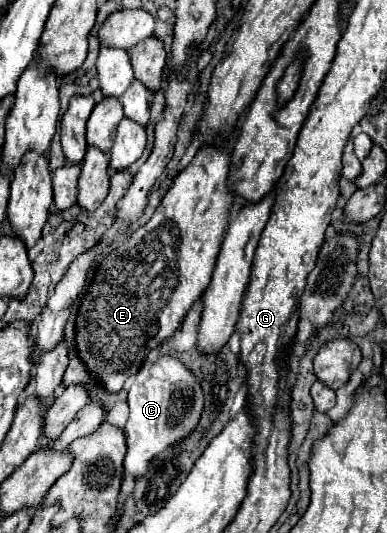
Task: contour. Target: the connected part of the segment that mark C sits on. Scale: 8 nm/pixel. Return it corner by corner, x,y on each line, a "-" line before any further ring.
163,355
155,363
145,361
137,373
135,383
129,389
129,419
125,423
127,435
127,455
123,461
125,473
133,479
139,479
143,471
151,465
151,461
183,441
195,431
203,411
205,411
205,393
201,387
201,379
177,357

